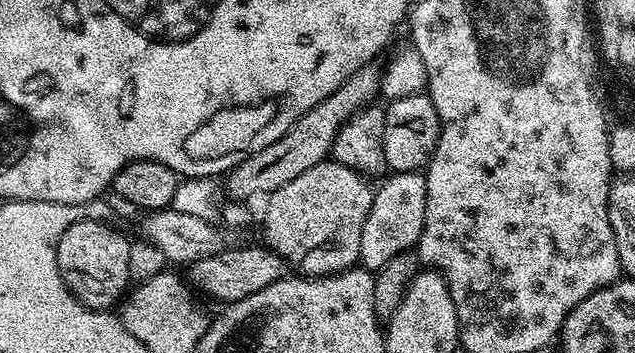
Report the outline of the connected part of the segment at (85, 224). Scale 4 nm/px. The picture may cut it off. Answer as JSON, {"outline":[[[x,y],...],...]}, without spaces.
{"outline":[[[86,218],[80,222],[74,222],[69,228],[65,228],[65,232],[57,244],[57,264],[63,277],[63,283],[89,309],[110,311],[112,309],[111,305],[115,301],[116,305],[129,290],[129,283],[131,282],[129,248],[131,243],[132,239],[130,237],[126,238],[121,231],[114,230],[111,224],[108,224],[106,221]]]}

